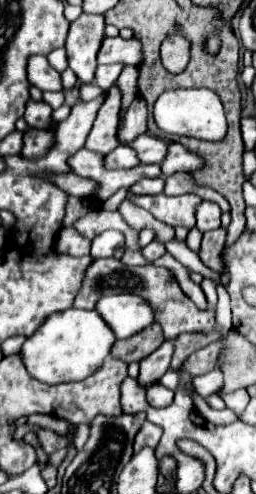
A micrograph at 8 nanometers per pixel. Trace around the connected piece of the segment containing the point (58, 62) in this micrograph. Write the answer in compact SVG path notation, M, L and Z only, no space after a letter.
M60 48L60 50L54 50L47 56L50 66L52 66L59 73L62 73L66 68L68 68L68 61L66 57L66 50Z

